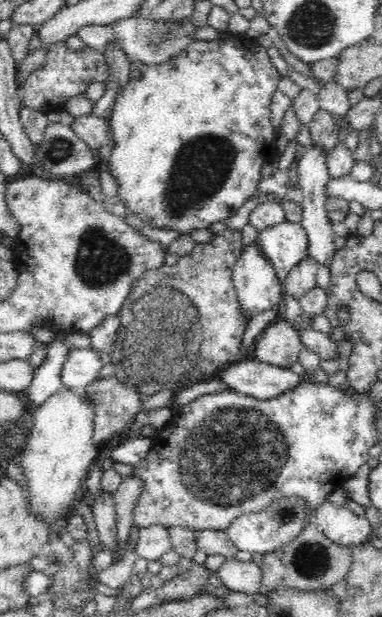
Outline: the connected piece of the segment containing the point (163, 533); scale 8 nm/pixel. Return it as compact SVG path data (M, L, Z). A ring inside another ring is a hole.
M153 524L139 528L139 537L136 542L135 552L139 558L145 560L159 560L165 552L172 549L172 542L168 527Z

